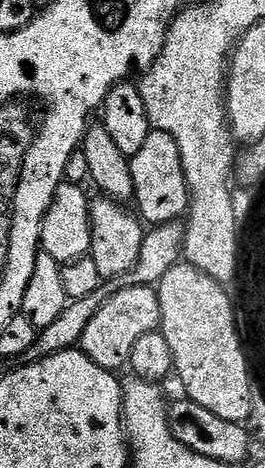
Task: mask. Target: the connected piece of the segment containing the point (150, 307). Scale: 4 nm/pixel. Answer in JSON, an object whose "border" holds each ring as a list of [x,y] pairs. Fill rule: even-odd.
{"border":[[[123,285],[112,297],[108,296],[100,305],[93,319],[85,327],[78,348],[97,367],[119,371],[119,368],[130,366],[133,346],[141,335],[156,332],[161,325],[161,303],[158,288],[149,285]]]}

